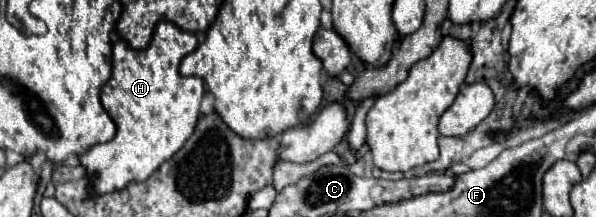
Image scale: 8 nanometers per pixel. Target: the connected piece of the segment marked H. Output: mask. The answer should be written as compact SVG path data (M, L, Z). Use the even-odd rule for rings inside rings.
M169 21L157 25L149 47L141 51L135 51L123 39L113 45L113 75L101 91L101 101L105 111L117 125L117 133L105 145L95 145L83 155L79 155L79 163L87 171L89 189L93 189L93 197L125 189L133 181L149 179L149 175L161 163L169 161L185 145L189 135L193 135L195 123L199 119L199 105L205 95L205 83L201 77L183 77L179 73L179 63L187 53L195 51L195 47L197 47L197 37L189 31L179 29L175 23Z

